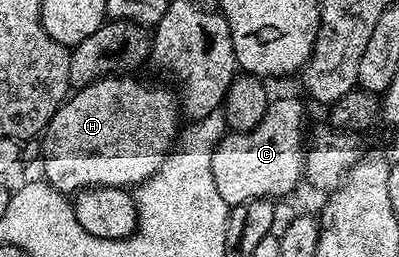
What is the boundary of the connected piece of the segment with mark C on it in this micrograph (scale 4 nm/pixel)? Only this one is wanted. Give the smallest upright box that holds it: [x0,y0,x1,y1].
[213,98,306,208]

